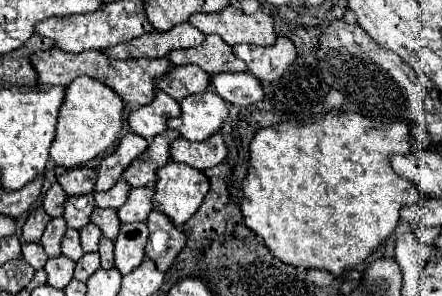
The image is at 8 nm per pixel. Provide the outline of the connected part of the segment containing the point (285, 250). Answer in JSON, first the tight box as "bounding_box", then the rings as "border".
{"bounding_box":[242,111,420,277],"border":[[[346,111],[346,113],[326,113],[322,115],[322,119],[318,123],[310,123],[310,125],[298,125],[291,121],[284,121],[276,127],[268,127],[268,129],[260,129],[252,143],[250,143],[250,171],[248,171],[248,177],[244,179],[242,183],[242,191],[244,191],[244,199],[242,199],[242,213],[244,213],[244,221],[246,225],[258,235],[264,239],[264,245],[272,251],[274,257],[278,257],[280,261],[284,263],[290,263],[294,267],[306,267],[306,269],[324,269],[328,273],[332,273],[334,277],[344,277],[344,273],[348,269],[354,269],[358,265],[362,265],[372,253],[374,249],[378,249],[386,239],[388,235],[394,233],[398,221],[400,221],[400,209],[402,205],[412,205],[412,203],[420,203],[420,193],[418,189],[412,185],[410,187],[410,181],[406,181],[404,177],[398,177],[390,165],[390,159],[392,155],[410,155],[412,153],[412,131],[406,123],[390,123],[390,125],[384,125],[384,123],[378,123],[378,121],[372,121],[356,111]]]}

